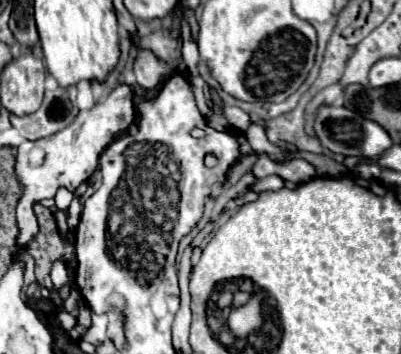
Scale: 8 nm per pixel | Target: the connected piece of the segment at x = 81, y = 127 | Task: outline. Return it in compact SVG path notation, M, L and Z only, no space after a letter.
M120 83L102 103L96 103L88 111L80 111L80 115L52 139L26 141L18 147L16 155L16 175L22 185L22 197L16 207L16 225L18 225L18 247L26 247L38 233L38 221L34 217L34 205L42 199L52 199L60 187L76 189L82 181L86 181L98 167L98 157L112 139L126 131L136 119L134 105L134 87Z

